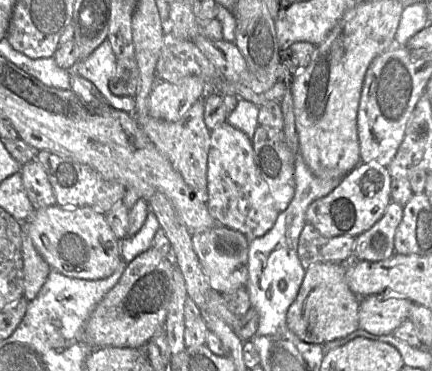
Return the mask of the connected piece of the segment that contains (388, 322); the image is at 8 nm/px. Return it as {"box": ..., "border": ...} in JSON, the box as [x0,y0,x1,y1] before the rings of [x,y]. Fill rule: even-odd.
{"box":[359,295,412,335],"border":[[[371,295],[359,300],[359,329],[365,330],[373,335],[390,335],[393,331],[408,319],[412,307],[410,300],[397,295]]]}

